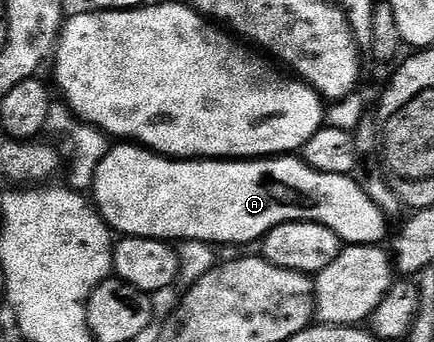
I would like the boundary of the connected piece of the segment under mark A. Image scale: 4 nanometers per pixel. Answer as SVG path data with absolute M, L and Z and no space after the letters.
M119 143L108 148L97 167L93 204L116 234L157 237L168 243L216 241L219 245L258 242L273 227L290 221L312 221L329 227L347 245L379 245L387 233L388 218L361 191L354 176L322 173L295 155L266 159L172 159L141 145Z

